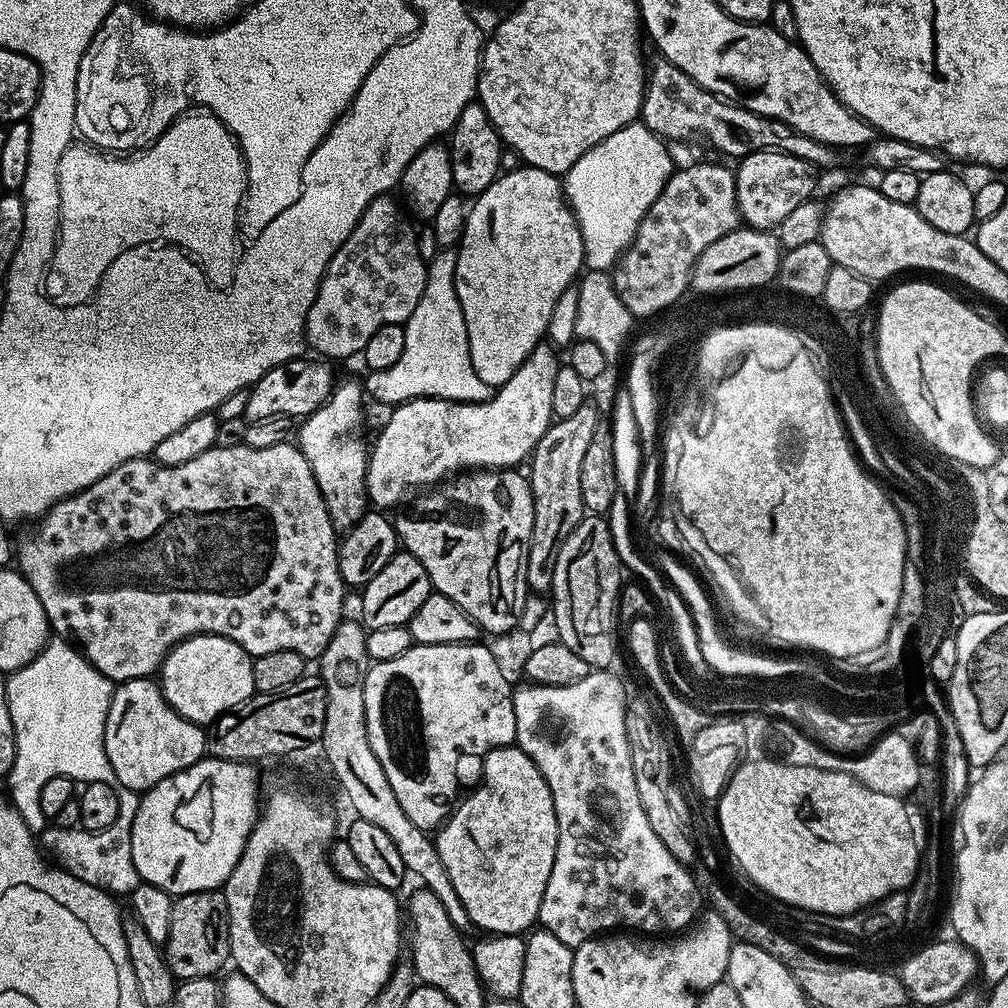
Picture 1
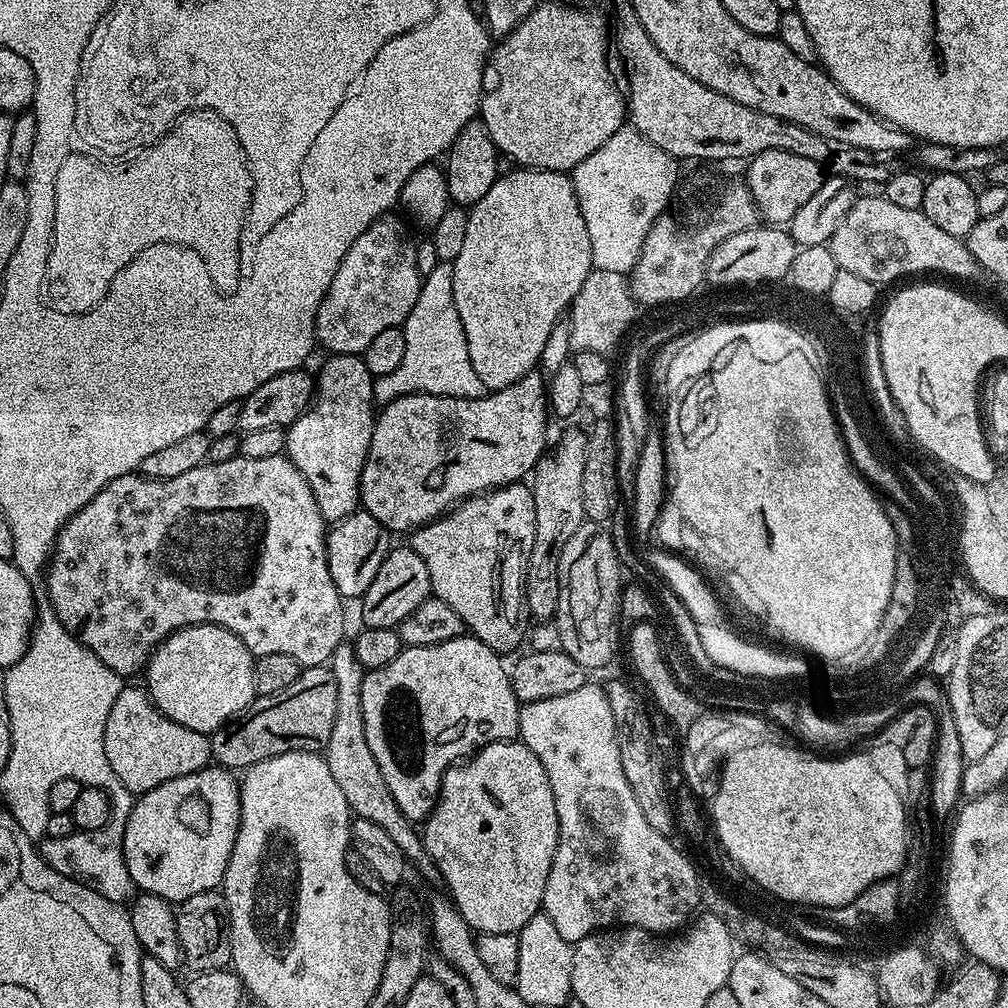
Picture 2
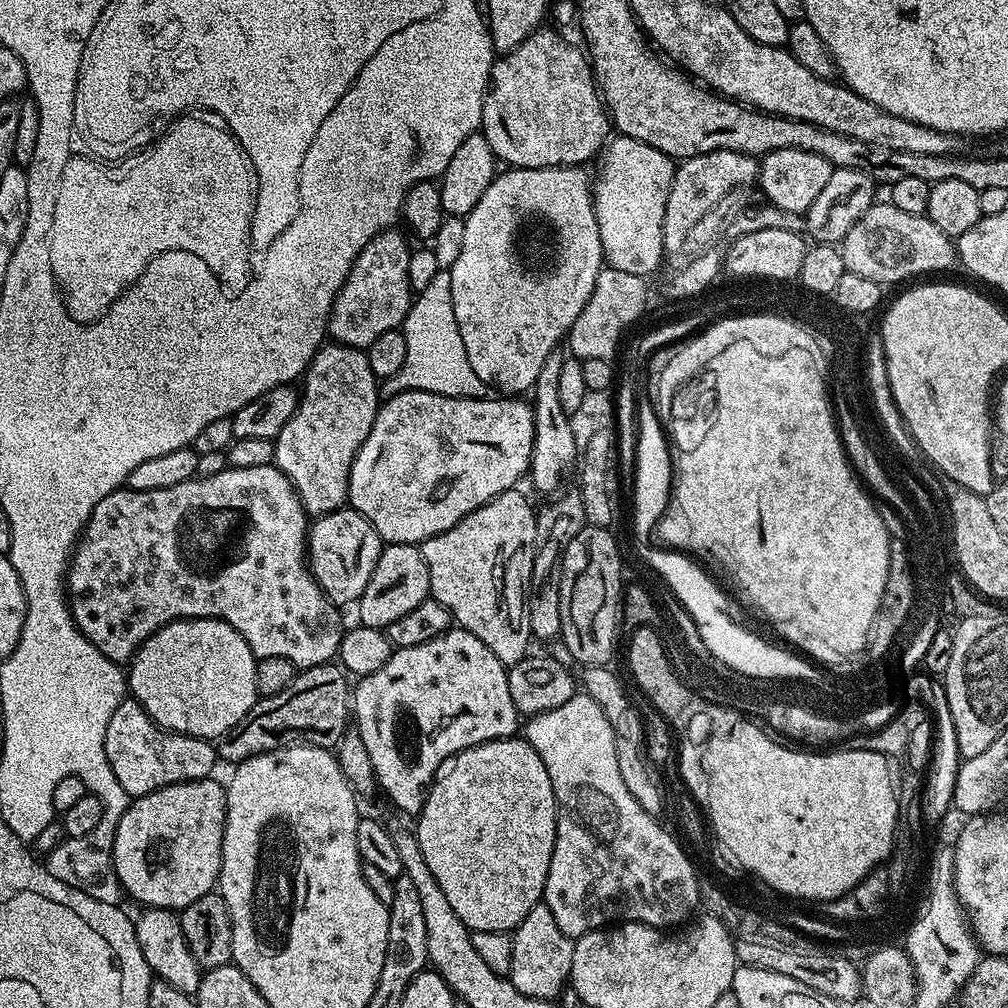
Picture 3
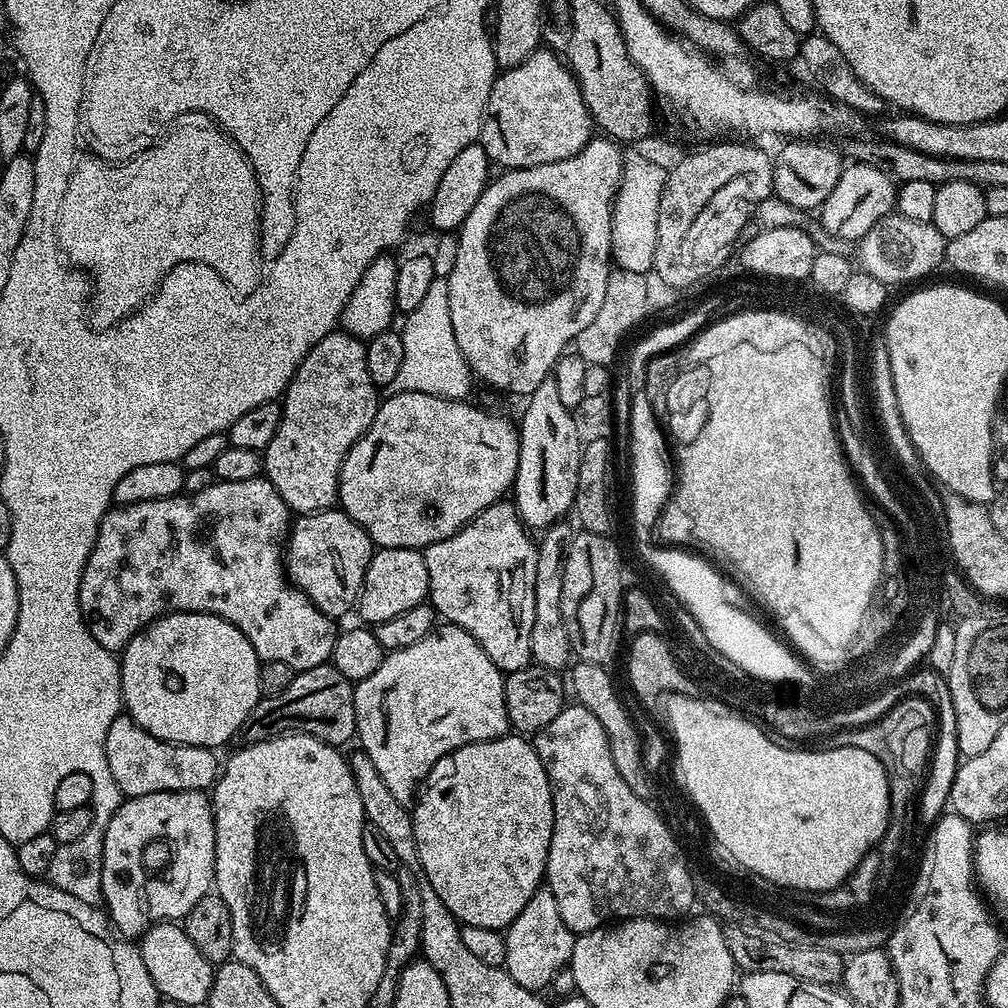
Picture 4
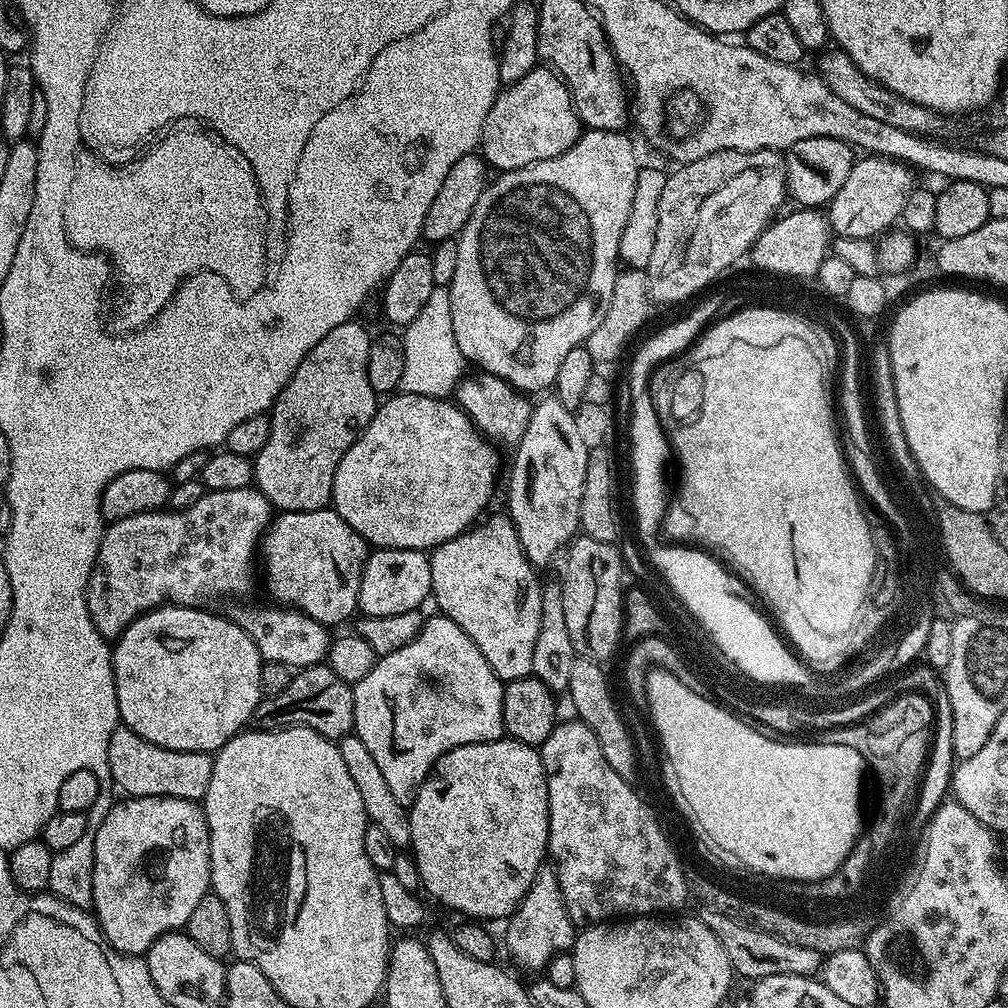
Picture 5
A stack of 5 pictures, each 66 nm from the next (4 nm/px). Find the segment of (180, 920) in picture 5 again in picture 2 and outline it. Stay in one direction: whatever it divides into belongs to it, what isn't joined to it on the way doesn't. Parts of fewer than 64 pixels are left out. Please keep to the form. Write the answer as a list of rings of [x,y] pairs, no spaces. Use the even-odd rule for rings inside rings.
[[[209,766],[194,774],[162,782],[154,790],[135,797],[124,835],[126,870],[140,892],[158,894],[179,902],[194,894],[219,889],[224,883],[224,871],[240,825],[240,785],[231,771],[219,766]]]

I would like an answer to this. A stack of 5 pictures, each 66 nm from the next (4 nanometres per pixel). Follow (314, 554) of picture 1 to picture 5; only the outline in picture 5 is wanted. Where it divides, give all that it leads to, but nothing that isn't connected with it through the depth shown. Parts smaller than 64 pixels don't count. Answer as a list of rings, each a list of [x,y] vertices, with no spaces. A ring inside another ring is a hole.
[[[243,488],[242,490],[218,490],[217,492],[205,491],[194,506],[186,506],[186,510],[157,510],[155,512],[143,512],[142,514],[130,514],[130,518],[113,520],[105,527],[104,536],[100,539],[98,558],[94,562],[94,570],[90,574],[88,583],[88,609],[90,618],[104,639],[112,642],[116,637],[122,635],[126,626],[134,622],[143,614],[154,608],[165,606],[179,606],[181,608],[204,608],[215,596],[244,596],[252,588],[252,563],[257,563],[258,549],[261,547],[265,532],[268,531],[274,519],[272,503],[255,488]],[[287,606],[272,608],[240,608],[234,615],[235,623],[254,642],[264,662],[278,662],[290,669],[299,670],[319,664],[327,657],[330,643],[329,629],[314,618]]]

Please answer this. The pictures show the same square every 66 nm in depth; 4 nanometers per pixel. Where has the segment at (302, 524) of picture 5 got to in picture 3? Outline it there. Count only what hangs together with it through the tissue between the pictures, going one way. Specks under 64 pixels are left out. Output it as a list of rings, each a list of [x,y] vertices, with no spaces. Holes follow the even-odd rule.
[[[350,506],[339,508],[337,512],[331,512],[325,516],[315,517],[311,521],[308,530],[308,568],[312,572],[312,577],[318,582],[318,586],[323,592],[328,595],[328,599],[337,606],[345,606],[344,604],[355,605],[359,601],[360,595],[366,590],[366,582],[370,582],[370,574],[374,574],[374,566],[378,566],[378,558],[380,557],[381,550],[384,549],[384,541],[380,539],[378,530],[374,530],[374,526],[370,526],[370,522],[362,514],[358,514],[358,510],[354,510]]]

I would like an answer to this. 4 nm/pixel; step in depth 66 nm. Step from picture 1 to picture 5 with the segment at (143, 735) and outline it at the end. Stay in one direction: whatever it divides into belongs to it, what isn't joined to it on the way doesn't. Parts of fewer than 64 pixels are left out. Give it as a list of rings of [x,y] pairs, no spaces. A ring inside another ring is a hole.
[[[118,726],[110,738],[108,765],[111,783],[116,783],[128,798],[169,796],[193,802],[203,801],[210,786],[213,757],[206,752],[179,752],[154,746],[146,738],[138,738],[134,730]]]

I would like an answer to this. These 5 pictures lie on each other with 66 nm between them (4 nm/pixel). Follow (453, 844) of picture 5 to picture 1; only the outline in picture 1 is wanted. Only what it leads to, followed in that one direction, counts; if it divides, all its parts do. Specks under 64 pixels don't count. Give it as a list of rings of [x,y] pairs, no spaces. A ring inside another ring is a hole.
[[[519,746],[492,748],[483,753],[482,760],[484,777],[480,785],[449,811],[447,820],[435,833],[436,849],[462,906],[466,906],[469,925],[477,924],[484,934],[519,936],[539,921],[542,894],[546,894],[550,870],[554,870],[554,854],[558,850],[554,798],[538,766],[534,766],[532,759]]]

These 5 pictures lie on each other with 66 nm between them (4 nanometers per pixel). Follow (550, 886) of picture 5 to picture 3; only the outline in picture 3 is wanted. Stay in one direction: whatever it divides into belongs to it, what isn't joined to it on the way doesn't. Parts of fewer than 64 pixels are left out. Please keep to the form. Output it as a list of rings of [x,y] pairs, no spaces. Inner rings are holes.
[[[542,902],[522,918],[522,922],[511,933],[514,946],[514,958],[510,958],[508,979],[514,990],[539,1000],[556,1000],[572,974],[574,958],[573,937],[562,934],[558,922],[554,922],[554,914]]]

